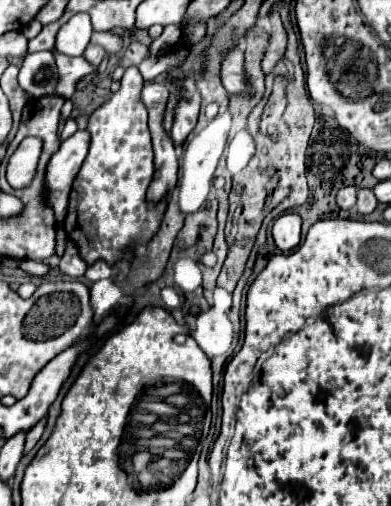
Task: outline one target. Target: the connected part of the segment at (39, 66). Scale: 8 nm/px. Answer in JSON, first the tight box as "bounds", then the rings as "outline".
{"bounds":[18,52,58,96],"outline":[[[34,52],[24,58],[24,64],[18,74],[18,84],[38,96],[54,96],[58,86],[58,70],[50,52]]]}

